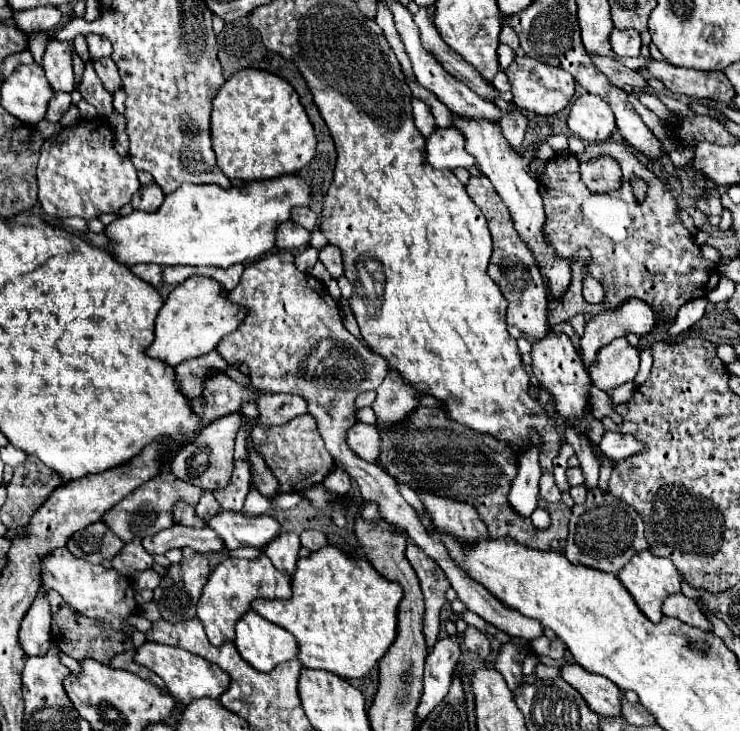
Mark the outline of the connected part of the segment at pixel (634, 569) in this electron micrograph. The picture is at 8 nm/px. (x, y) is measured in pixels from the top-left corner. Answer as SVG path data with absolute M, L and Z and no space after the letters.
M644 550L642 554L636 554L620 572L618 572L618 578L622 580L622 584L626 586L626 590L632 594L632 598L636 600L638 608L652 620L652 622L660 622L662 620L662 602L672 596L672 594L678 594L680 592L680 574L676 570L676 566L666 560L666 558L658 558L654 556L650 550Z

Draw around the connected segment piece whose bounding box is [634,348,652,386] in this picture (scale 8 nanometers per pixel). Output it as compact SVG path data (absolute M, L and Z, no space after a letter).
M646 348L646 350L642 350L642 352L640 352L640 370L638 370L636 378L634 378L636 386L642 386L642 384L646 382L646 378L648 378L648 374L650 374L650 370L652 370L652 354L650 354L650 350Z

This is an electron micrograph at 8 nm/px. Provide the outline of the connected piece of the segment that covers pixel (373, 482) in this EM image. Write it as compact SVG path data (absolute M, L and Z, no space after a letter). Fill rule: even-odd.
M278 250L264 258L250 262L240 278L240 284L228 294L228 298L236 304L248 308L246 322L232 334L224 336L218 344L218 352L228 364L248 364L250 366L250 382L260 392L286 392L298 394L306 398L308 412L316 418L320 436L326 444L326 450L334 456L338 468L346 470L360 486L362 498L366 502L378 502L382 506L382 514L386 514L386 522L396 524L406 530L408 536L438 562L438 566L446 572L452 588L458 598L468 606L468 610L482 616L486 622L504 630L510 636L518 636L524 640L532 640L542 636L542 626L532 618L522 618L516 610L506 610L500 602L494 602L478 582L466 578L450 558L446 558L446 550L442 550L442 542L430 542L426 530L418 522L414 508L400 496L394 478L384 472L380 466L370 464L358 458L346 442L348 430L356 424L354 418L354 400L364 390L376 390L388 374L388 362L380 354L370 354L368 348L354 338L340 318L338 302L328 294L326 286L316 278L300 272L294 264L294 254L290 250ZM330 338L338 340L342 346L334 354Z

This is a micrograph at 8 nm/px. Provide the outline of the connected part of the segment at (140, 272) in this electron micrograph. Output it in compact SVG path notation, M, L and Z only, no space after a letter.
M138 264L138 266L132 266L130 270L138 278L146 280L148 284L152 284L156 288L160 288L164 284L164 280L162 280L162 266L158 266L158 264Z

